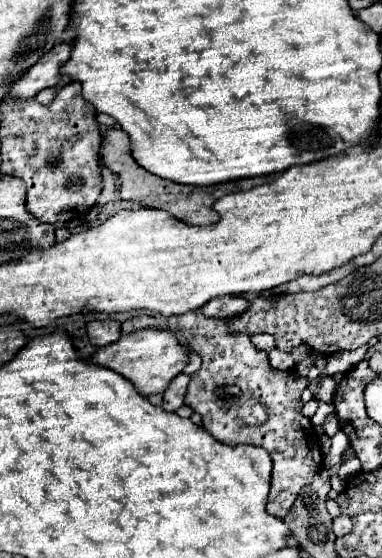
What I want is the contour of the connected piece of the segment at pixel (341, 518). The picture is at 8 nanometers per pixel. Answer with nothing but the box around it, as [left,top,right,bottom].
[334,515,352,537]

